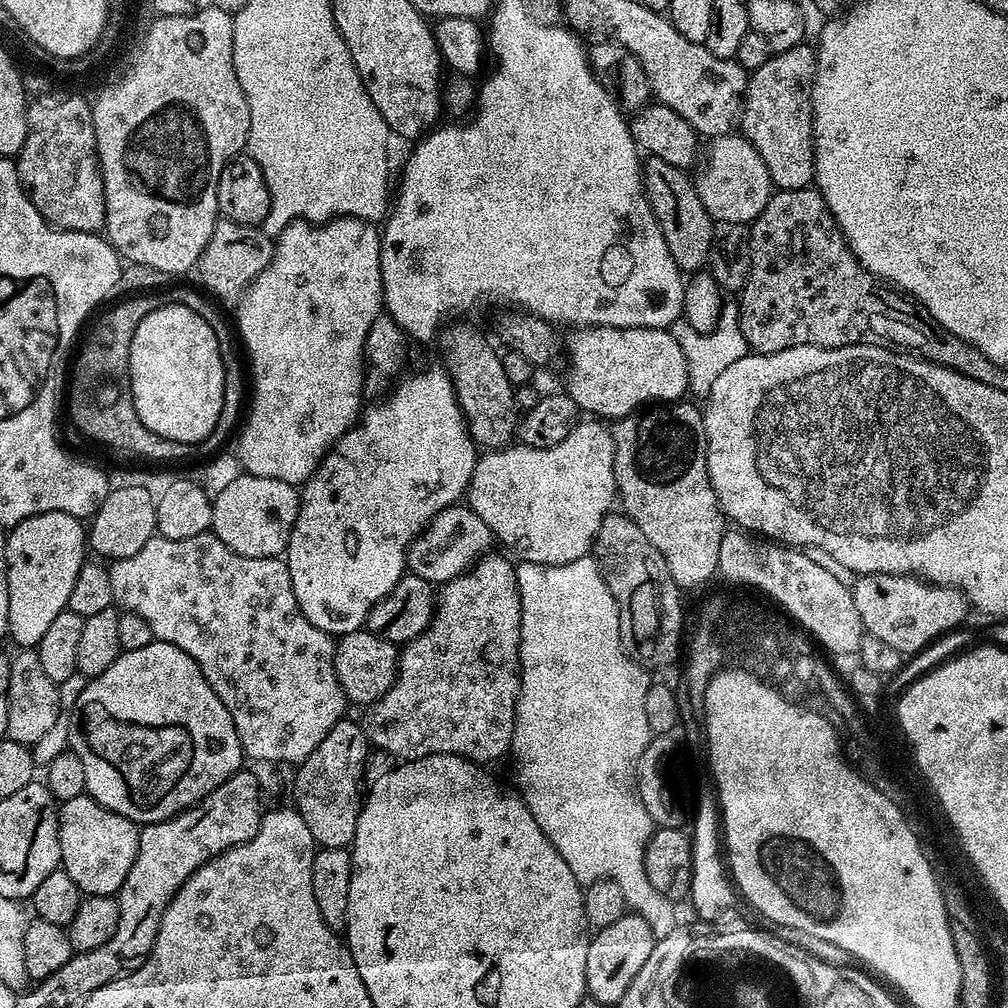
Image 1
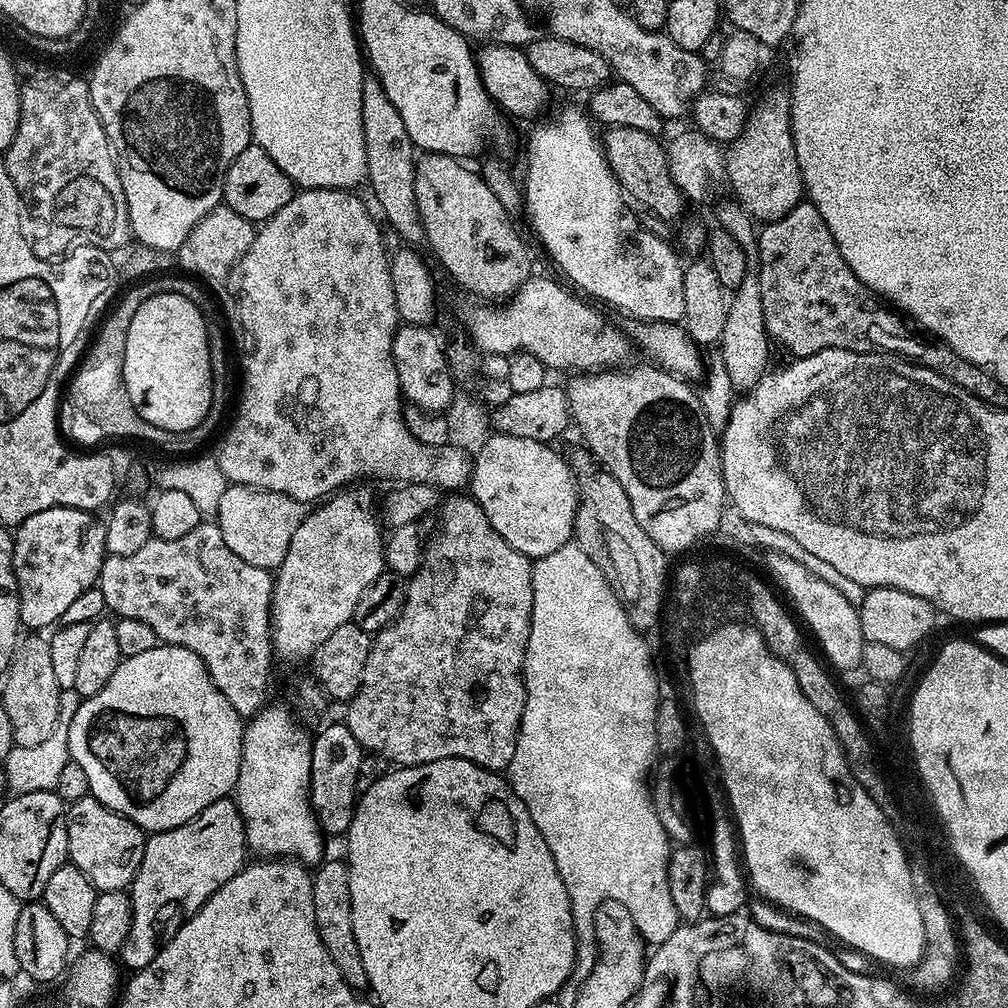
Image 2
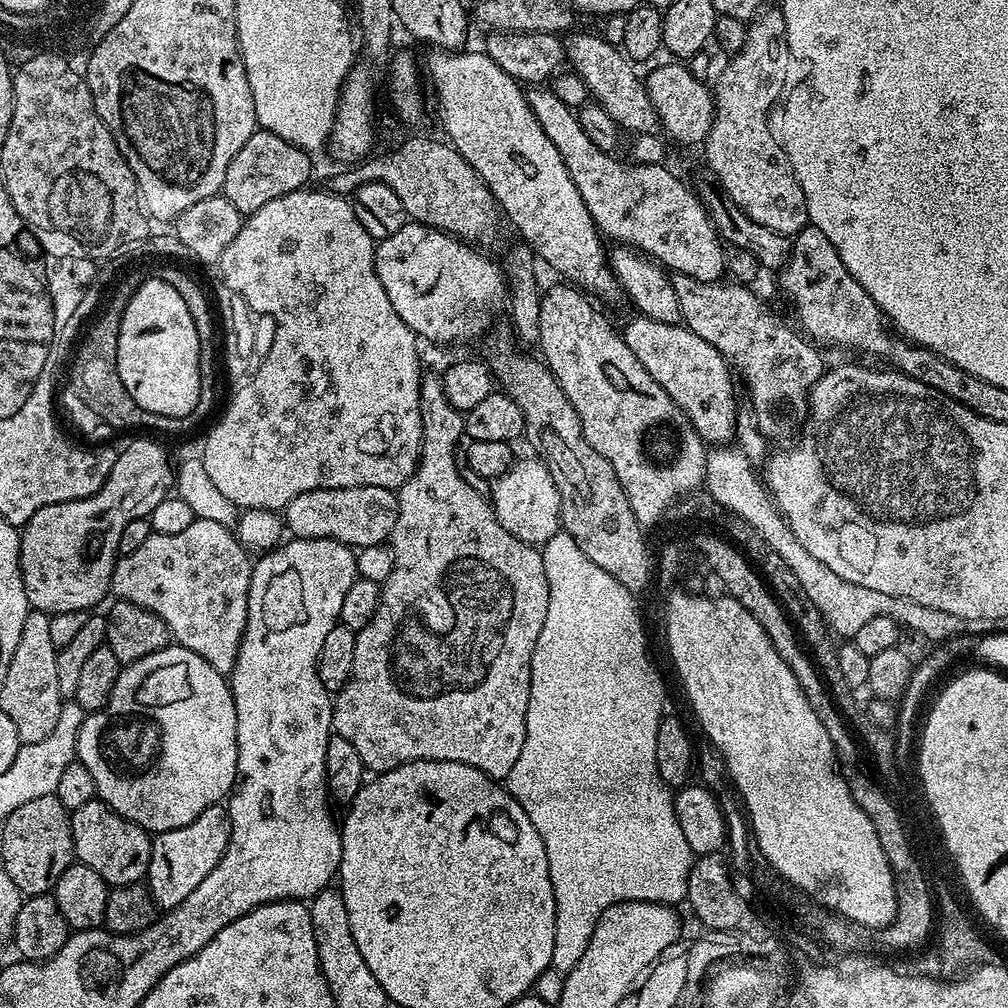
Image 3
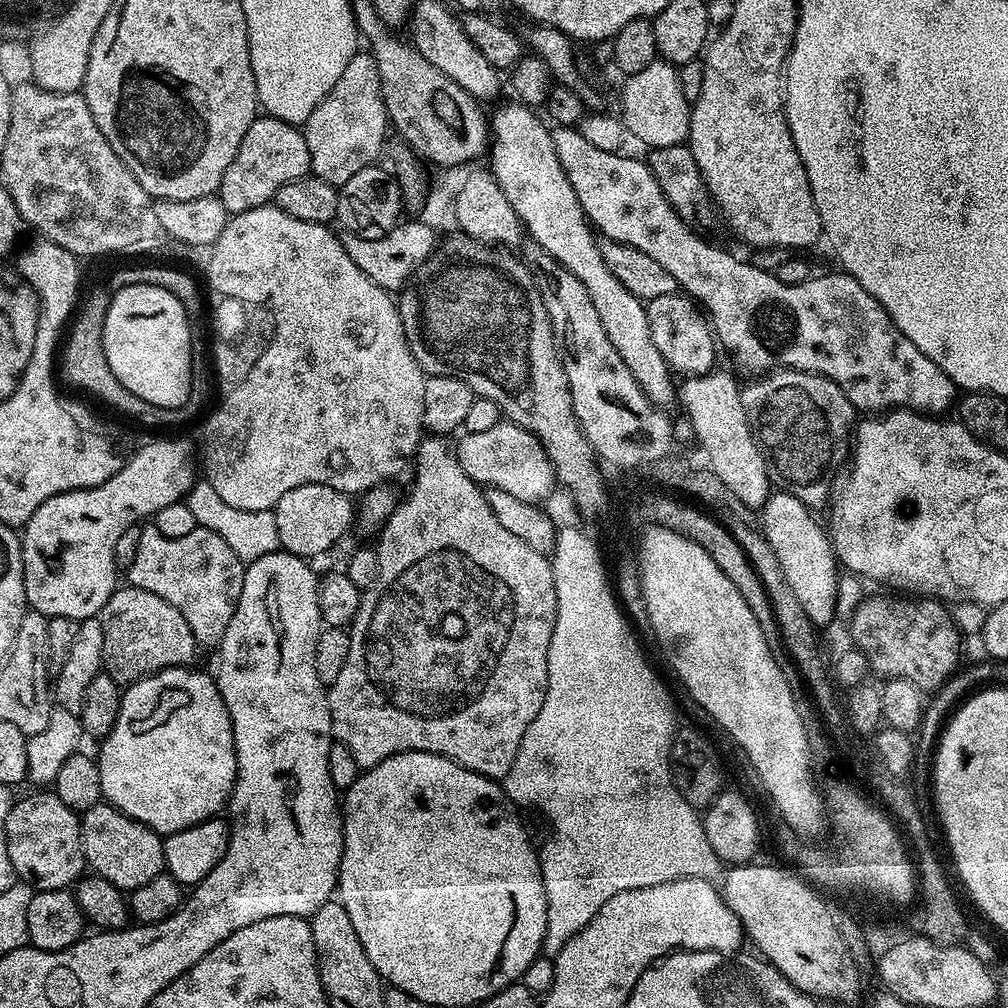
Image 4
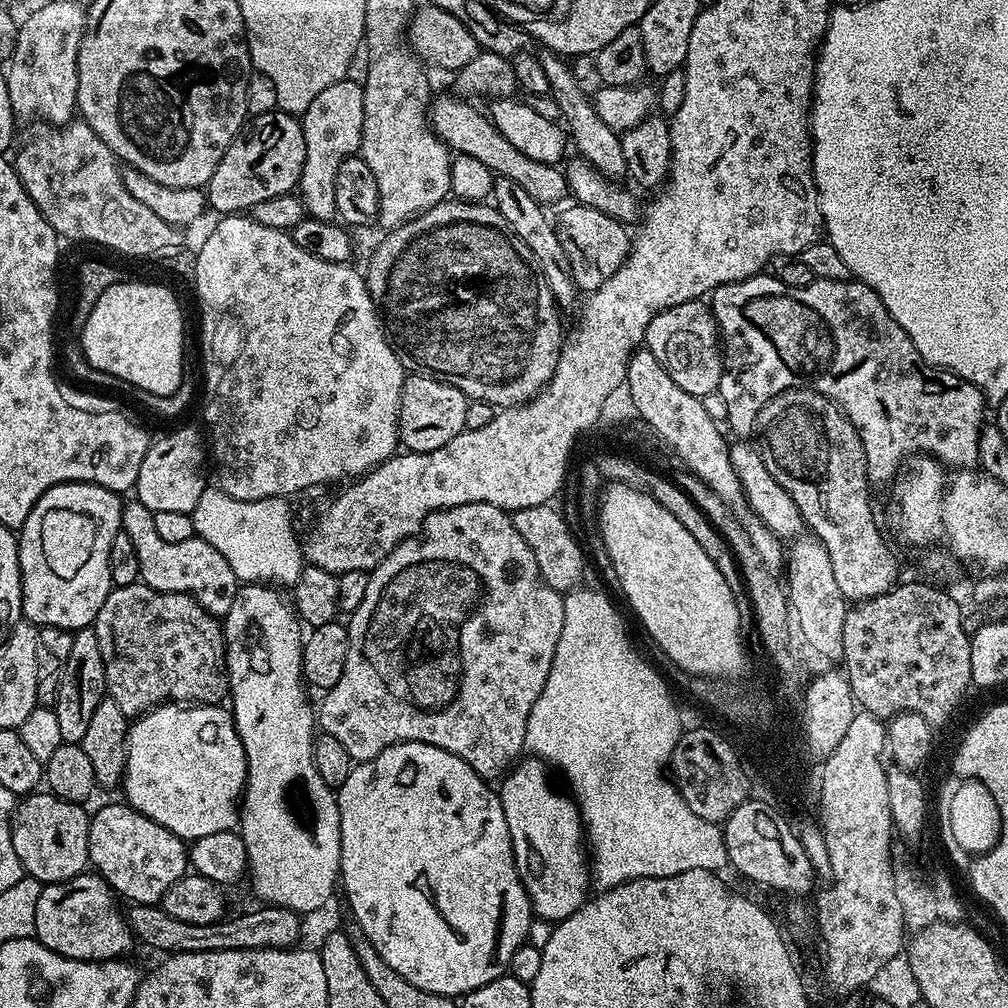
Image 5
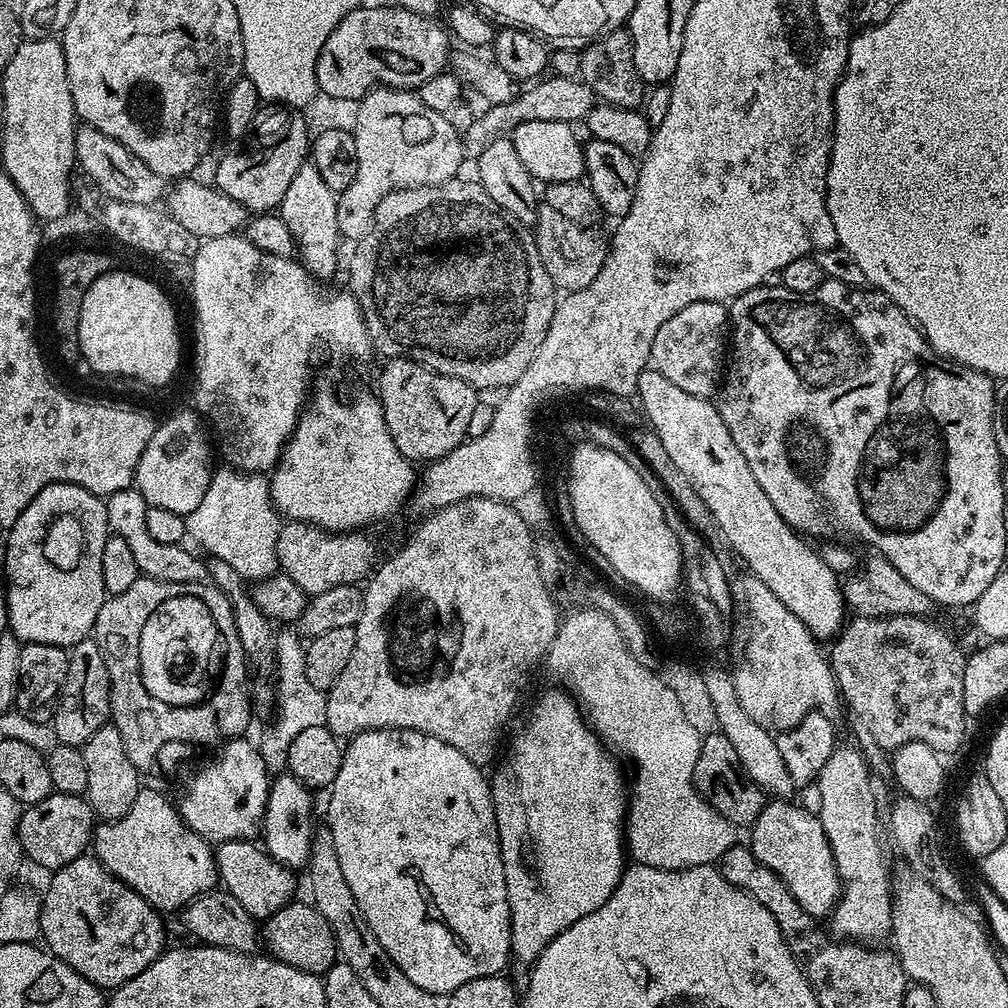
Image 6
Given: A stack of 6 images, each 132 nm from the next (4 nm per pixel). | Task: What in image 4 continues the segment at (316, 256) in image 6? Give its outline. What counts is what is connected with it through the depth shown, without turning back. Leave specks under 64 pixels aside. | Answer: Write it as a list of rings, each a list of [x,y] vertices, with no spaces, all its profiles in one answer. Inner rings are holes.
[[[360,50],[350,58],[346,70],[342,70],[342,78],[338,78],[330,94],[314,106],[314,114],[304,121],[302,131],[312,159],[311,175],[322,178],[322,182],[341,186],[358,170],[380,160],[384,135],[390,132],[390,121],[380,89],[378,66],[372,55]]]

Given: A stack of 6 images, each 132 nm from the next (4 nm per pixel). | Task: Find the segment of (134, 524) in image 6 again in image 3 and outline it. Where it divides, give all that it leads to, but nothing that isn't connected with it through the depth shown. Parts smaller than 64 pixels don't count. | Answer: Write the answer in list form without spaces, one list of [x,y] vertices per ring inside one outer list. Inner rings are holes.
[[[196,519],[179,534],[153,532],[146,542],[142,542],[142,546],[138,546],[138,550],[134,550],[134,554],[120,556],[112,571],[110,592],[116,600],[142,606],[162,618],[168,627],[169,637],[179,647],[206,658],[214,670],[228,674],[236,661],[246,628],[252,566],[248,549],[237,540],[235,531],[229,525]]]

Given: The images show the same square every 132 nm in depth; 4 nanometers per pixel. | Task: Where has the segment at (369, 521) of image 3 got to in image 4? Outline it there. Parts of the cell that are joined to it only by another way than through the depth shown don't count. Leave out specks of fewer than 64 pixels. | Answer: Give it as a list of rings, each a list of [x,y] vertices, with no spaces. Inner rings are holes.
[[[306,483],[282,494],[272,511],[277,523],[281,549],[304,559],[313,559],[330,549],[355,523],[353,499],[321,483]]]

